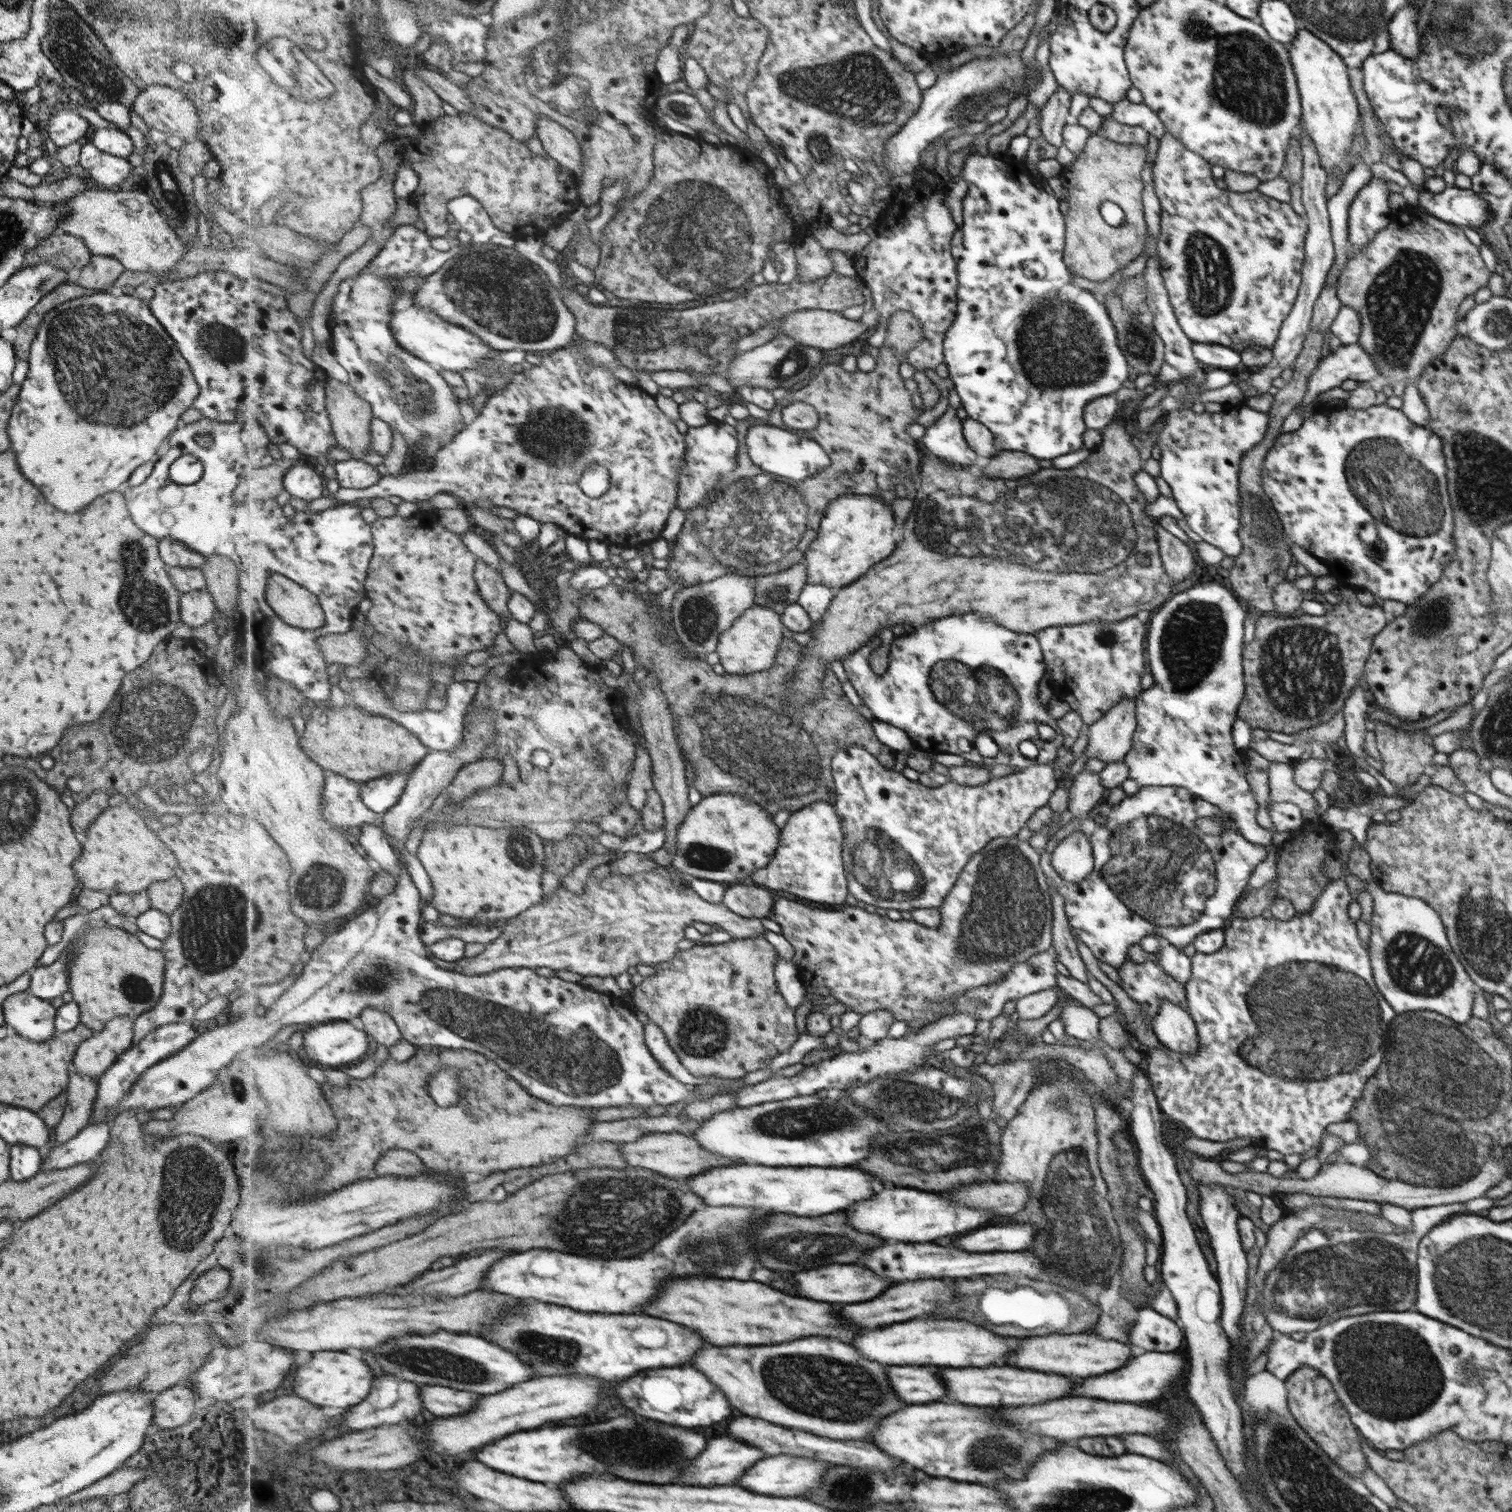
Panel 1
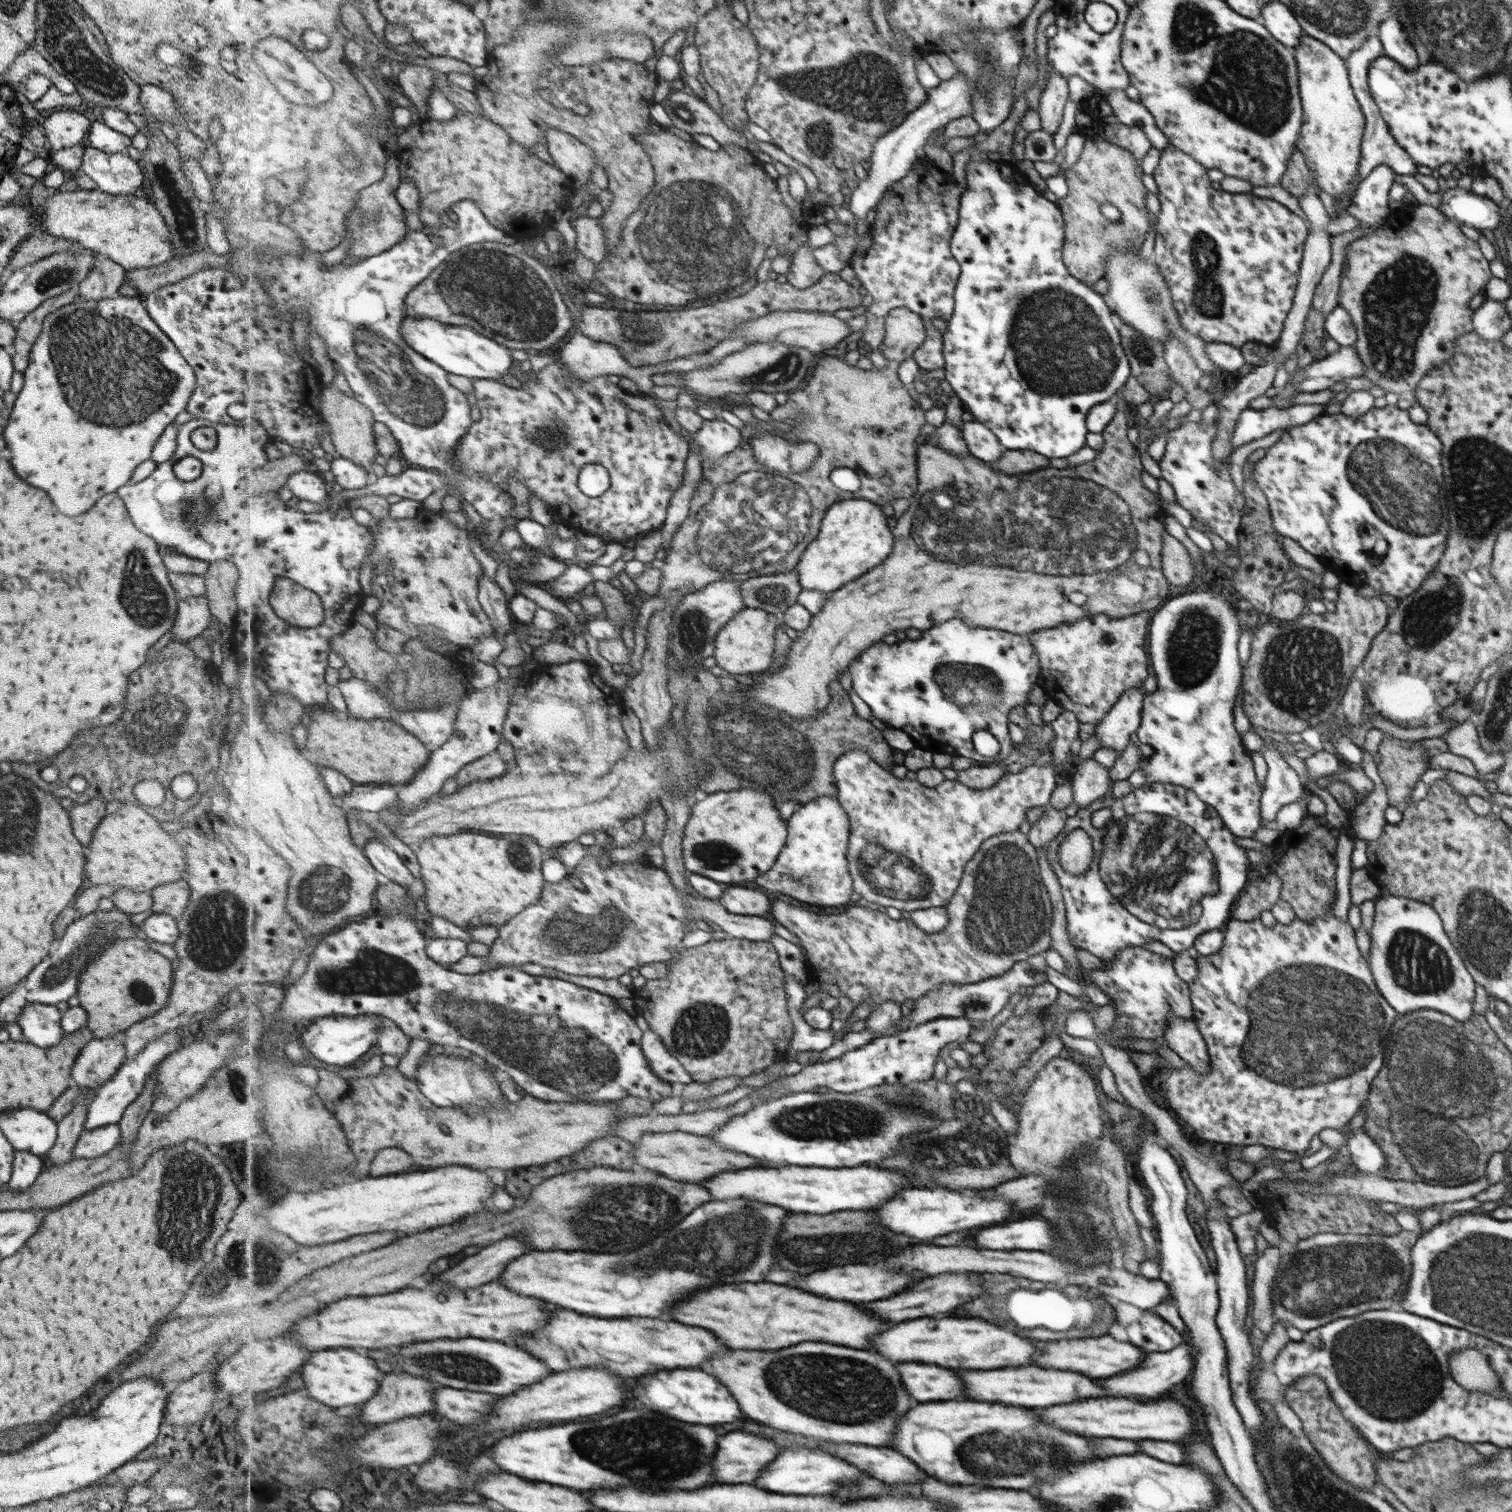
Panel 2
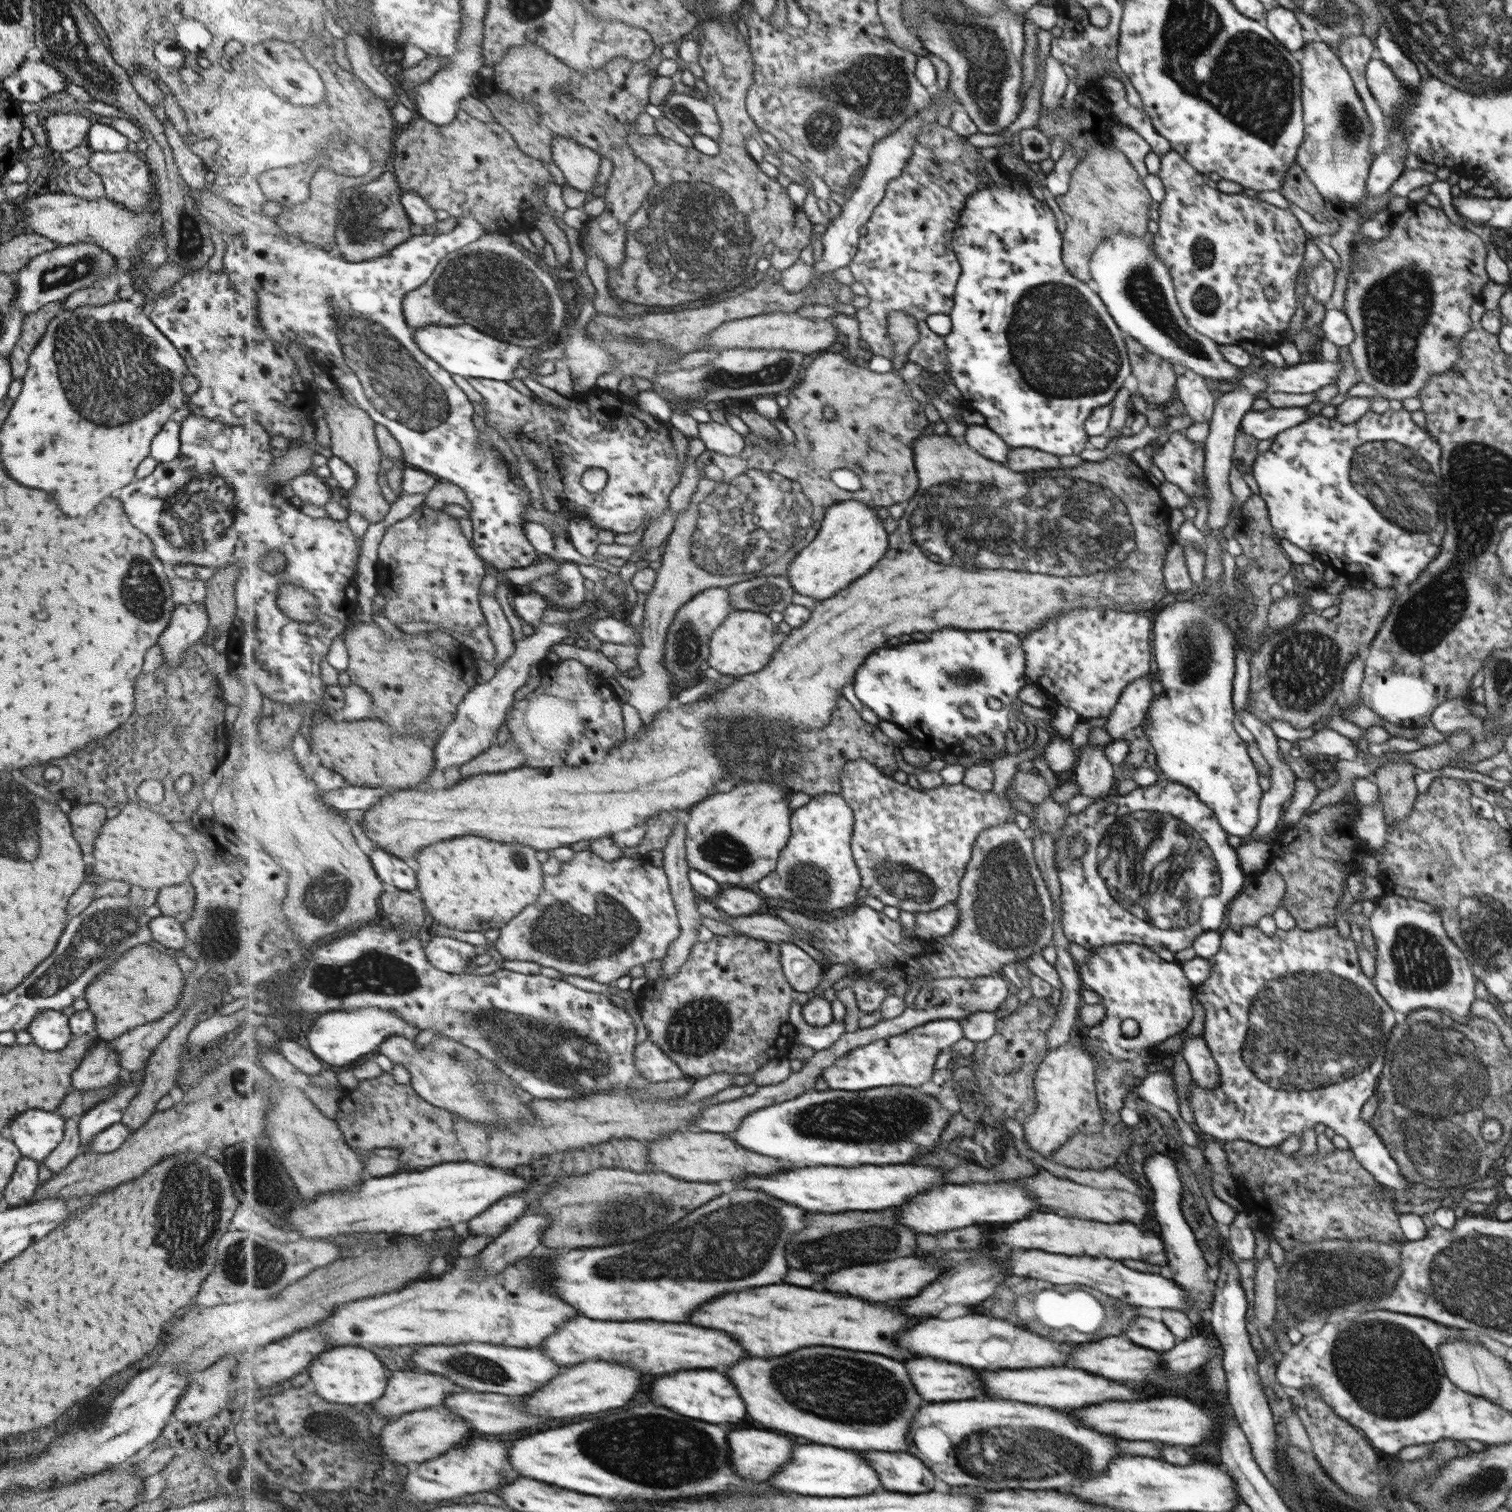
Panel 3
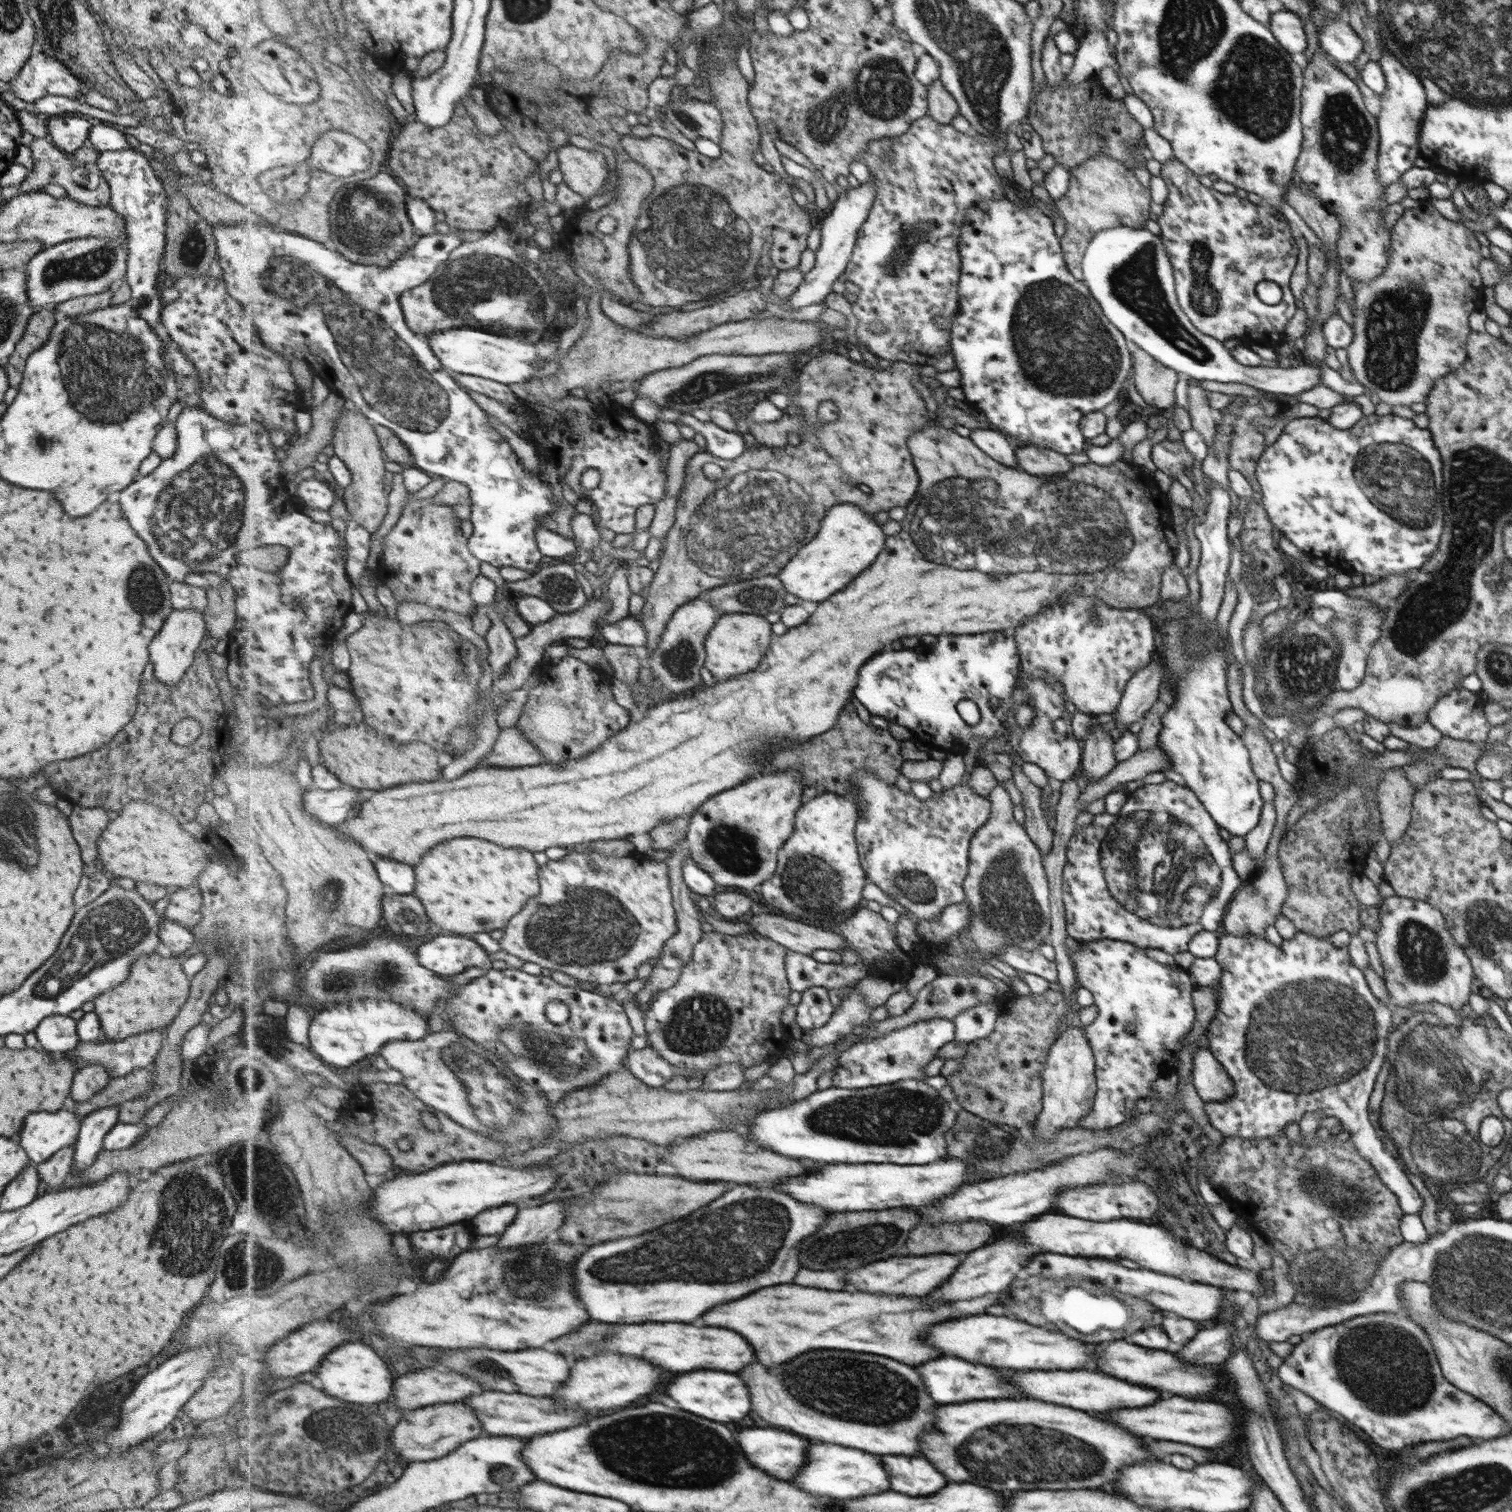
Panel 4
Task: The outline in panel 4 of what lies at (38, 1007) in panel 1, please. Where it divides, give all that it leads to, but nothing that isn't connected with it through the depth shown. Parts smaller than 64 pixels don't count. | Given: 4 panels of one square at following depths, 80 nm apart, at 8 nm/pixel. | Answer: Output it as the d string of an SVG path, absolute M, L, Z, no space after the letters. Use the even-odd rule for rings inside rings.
M54 1015L44 1018L33 1030L39 1041L39 1049L60 1055L73 1051L80 1044L77 1021L69 1015Z

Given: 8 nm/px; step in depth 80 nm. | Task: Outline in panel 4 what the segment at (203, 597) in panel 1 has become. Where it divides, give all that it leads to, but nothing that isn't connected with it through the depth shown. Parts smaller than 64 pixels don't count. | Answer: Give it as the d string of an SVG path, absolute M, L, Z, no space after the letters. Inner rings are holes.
M173 609L150 643L149 660L154 665L155 680L164 683L166 688L174 686L195 660L194 653L198 650L207 631L203 613L196 609Z

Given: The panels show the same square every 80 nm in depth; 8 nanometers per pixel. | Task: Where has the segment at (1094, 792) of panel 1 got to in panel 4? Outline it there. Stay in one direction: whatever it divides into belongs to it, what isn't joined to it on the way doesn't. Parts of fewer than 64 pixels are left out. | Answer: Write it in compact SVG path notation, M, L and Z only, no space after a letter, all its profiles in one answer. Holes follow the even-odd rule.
M1094 727L1088 734L1085 744L1084 766L1082 773L1088 779L1088 784L1094 785L1102 777L1108 775L1117 766L1113 753L1113 744L1110 734L1100 727Z

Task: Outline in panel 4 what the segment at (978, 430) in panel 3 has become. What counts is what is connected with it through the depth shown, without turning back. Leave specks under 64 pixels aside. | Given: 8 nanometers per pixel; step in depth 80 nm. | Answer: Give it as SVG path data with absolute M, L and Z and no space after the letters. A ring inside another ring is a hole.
M977 429L973 430L969 438L973 440L990 458L997 460L1004 466L1018 468L1016 447L998 431Z

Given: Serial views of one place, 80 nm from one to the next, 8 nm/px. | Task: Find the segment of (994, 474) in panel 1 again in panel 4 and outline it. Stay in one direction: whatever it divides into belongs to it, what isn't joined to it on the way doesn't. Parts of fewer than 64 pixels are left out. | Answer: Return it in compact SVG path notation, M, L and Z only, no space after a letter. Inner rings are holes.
M1026 445L1016 447L1018 456L1018 468L1033 475L1053 475L1068 473L1072 464L1056 450L1037 445Z

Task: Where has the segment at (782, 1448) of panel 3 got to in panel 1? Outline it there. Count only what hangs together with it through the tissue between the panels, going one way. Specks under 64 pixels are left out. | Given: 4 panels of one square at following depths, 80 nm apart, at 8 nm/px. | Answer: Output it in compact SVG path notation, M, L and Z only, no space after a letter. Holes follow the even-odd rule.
M732 1436L716 1438L704 1450L704 1454L694 1460L694 1466L686 1470L684 1482L692 1486L724 1486L734 1484L746 1474L756 1462L764 1460L766 1452L752 1448L742 1440Z

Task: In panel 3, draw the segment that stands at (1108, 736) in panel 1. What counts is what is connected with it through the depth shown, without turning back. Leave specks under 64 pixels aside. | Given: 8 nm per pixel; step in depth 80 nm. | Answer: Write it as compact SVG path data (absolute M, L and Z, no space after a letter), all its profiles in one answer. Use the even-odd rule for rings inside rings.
M1152 674L1151 678L1137 678L1121 694L1116 708L1106 717L1107 722L1103 725L1112 742L1131 737L1132 730L1144 724L1146 711L1154 696L1150 681L1155 678L1156 675Z

